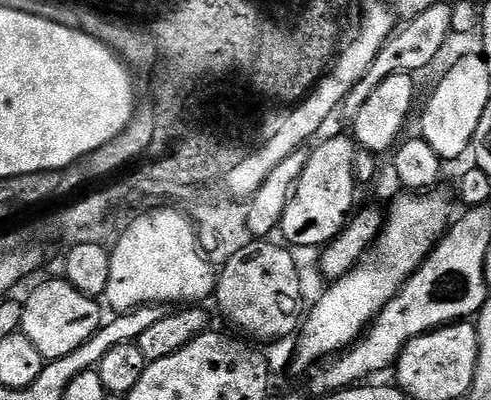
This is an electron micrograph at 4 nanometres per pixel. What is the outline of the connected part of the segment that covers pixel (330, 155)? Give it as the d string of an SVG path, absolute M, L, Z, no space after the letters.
M347 135L331 139L308 152L304 170L295 184L281 222L282 240L288 246L320 248L329 244L347 224L356 208L356 152L356 142Z

